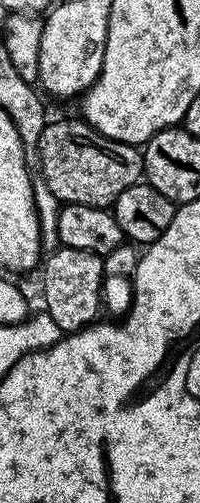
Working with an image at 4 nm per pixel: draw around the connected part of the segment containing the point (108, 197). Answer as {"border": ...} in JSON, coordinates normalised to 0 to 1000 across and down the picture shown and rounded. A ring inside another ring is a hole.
{"border":[[[405,233],[290,237],[275,245],[270,239],[235,243],[220,264],[200,264],[180,324],[185,330],[210,330],[200,354],[230,362],[240,376],[260,376],[260,384],[310,408],[375,404],[380,408],[565,414],[580,392],[600,392],[600,384],[620,384],[620,376],[695,364],[720,348],[710,300],[675,286],[605,284],[520,272]]]}

